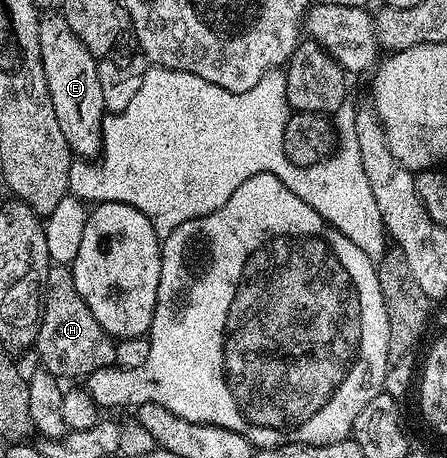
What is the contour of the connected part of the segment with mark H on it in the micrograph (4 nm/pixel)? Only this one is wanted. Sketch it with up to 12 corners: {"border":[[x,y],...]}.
{"border":[[50,264],[35,353],[61,379],[116,362],[114,338]]}

